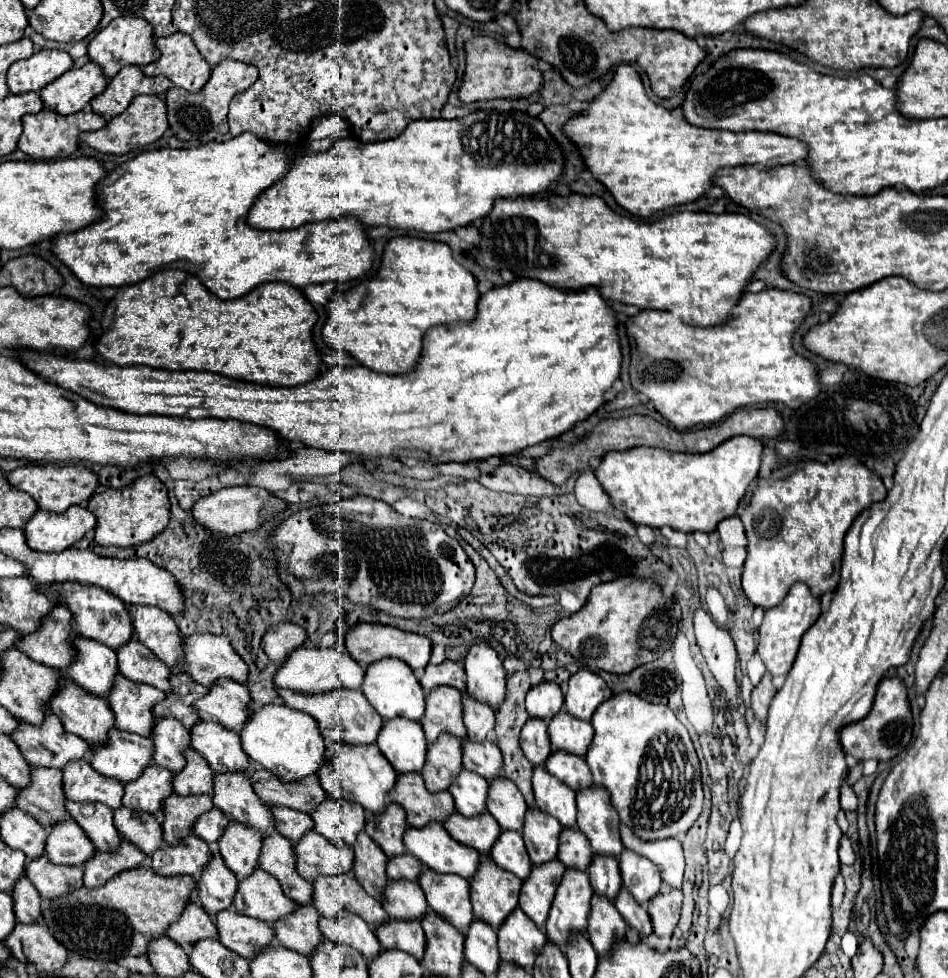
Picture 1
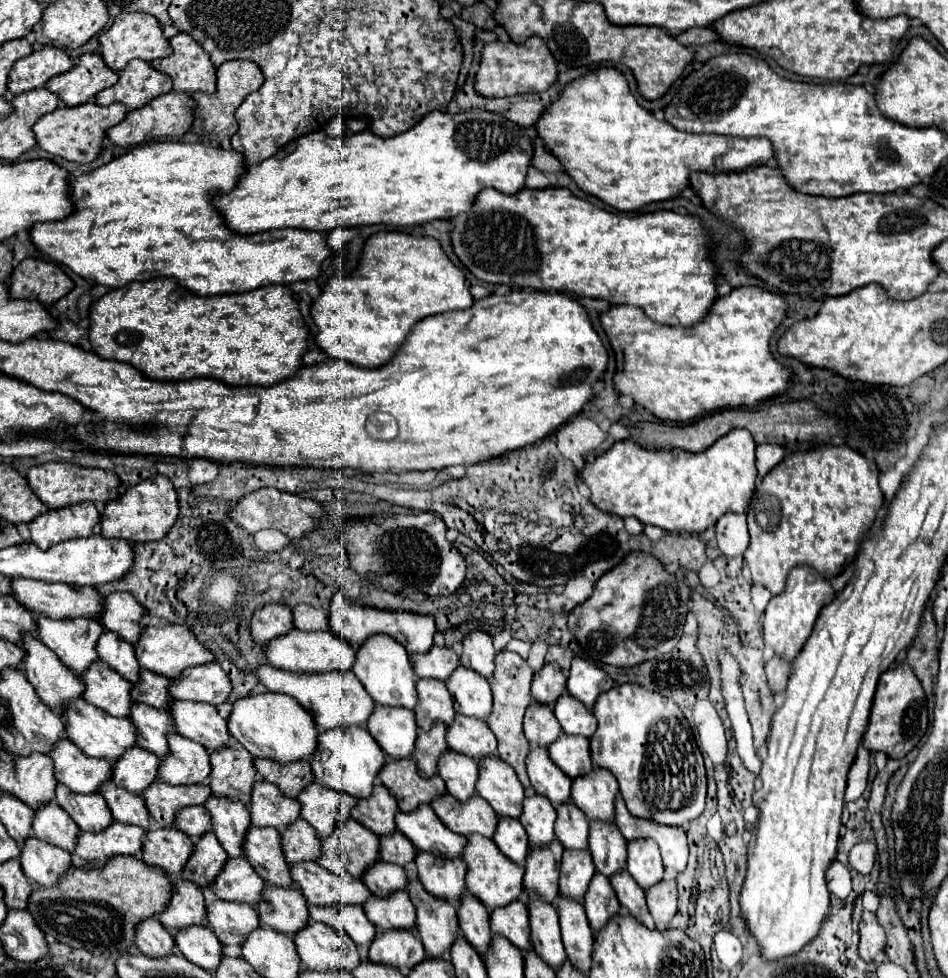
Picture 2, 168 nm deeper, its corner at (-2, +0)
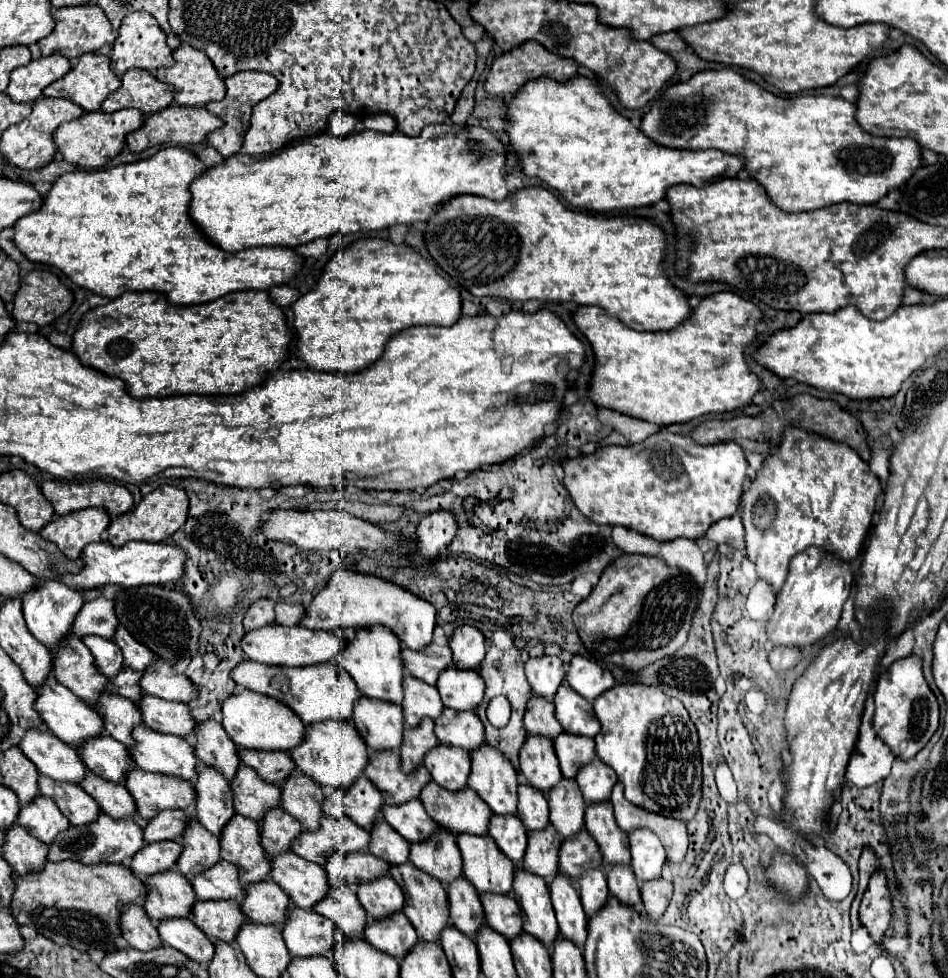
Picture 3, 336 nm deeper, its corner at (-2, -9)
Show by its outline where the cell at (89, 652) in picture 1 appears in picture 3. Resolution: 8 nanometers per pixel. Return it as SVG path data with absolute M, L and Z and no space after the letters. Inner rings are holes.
M49 579L49 581L43 581L43 589L35 589L35 593L27 593L27 597L21 597L21 603L23 603L23 615L27 621L27 629L47 649L55 651L61 645L61 639L71 631L73 619L85 601L79 591L67 587L59 581Z

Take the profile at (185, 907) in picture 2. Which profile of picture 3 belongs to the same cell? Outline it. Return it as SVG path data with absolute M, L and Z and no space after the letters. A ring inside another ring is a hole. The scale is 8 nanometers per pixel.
M169 869L167 873L147 877L145 887L147 895L143 901L143 909L151 917L153 925L157 925L161 919L191 915L191 907L197 897L189 879L181 875L177 869Z

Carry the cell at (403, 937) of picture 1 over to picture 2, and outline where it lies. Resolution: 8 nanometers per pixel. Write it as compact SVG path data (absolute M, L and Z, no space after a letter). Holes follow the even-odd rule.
M395 892L395 896L383 898L371 898L363 906L365 916L369 922L377 928L377 932L387 930L409 930L415 932L415 906L411 904L407 892Z

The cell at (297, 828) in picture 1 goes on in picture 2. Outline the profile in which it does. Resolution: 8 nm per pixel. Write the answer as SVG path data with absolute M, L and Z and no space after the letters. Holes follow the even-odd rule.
M259 782L251 794L251 824L257 828L277 828L285 830L291 822L301 818L299 802L287 798L275 788L275 784Z

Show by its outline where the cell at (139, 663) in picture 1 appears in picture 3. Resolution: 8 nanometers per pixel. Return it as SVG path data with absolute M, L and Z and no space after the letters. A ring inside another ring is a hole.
M83 637L83 643L87 645L87 649L91 649L99 673L103 673L107 679L113 679L115 673L121 671L123 657L115 641L103 637Z

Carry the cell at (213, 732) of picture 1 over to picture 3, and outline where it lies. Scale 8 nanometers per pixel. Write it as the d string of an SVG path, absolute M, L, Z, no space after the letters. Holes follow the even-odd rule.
M143 695L139 699L139 713L143 723L159 733L187 737L195 729L187 705L179 701L163 701L159 697Z

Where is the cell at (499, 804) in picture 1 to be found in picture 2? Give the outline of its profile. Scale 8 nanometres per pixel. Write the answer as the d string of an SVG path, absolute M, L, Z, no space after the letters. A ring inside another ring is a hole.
M487 758L479 764L477 794L485 798L499 818L519 818L523 806L523 786L515 770L499 758Z

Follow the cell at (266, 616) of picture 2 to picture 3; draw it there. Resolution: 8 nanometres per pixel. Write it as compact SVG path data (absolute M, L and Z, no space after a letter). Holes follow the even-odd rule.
M257 599L255 603L251 603L243 615L243 629L259 629L263 625L269 625L271 621L275 621L275 611L273 611L275 601L273 599Z

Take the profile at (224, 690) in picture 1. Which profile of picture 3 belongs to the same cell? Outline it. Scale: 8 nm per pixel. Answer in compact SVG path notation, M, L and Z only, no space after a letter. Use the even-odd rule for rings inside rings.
M161 659L143 671L139 685L143 693L169 699L169 701L187 703L197 697L197 687L185 675L175 673L173 667Z

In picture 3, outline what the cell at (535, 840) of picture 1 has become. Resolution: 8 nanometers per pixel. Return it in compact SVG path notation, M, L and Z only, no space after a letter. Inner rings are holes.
M519 785L517 817L529 831L545 829L549 823L549 807L545 795L539 793L539 789L531 789L531 785Z

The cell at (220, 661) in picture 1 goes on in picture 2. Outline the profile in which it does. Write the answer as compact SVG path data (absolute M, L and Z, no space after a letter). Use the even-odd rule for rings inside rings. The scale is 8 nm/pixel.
M169 624L165 628L147 626L139 644L135 646L135 652L137 652L137 660L139 660L141 668L157 672L167 678L177 678L179 674L183 676L183 672L187 668L193 668L199 664L217 662L217 656L213 654L213 650L207 650L205 644L199 644L197 636L191 632L191 628L183 626L183 624Z

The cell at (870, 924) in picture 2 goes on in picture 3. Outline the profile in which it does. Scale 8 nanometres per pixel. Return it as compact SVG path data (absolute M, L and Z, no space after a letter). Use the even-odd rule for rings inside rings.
M875 869L859 907L861 925L869 929L869 935L873 939L881 939L891 925L891 915L893 915L891 901L893 899L887 887L887 875L881 869Z

